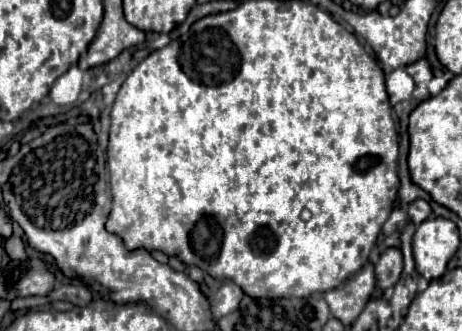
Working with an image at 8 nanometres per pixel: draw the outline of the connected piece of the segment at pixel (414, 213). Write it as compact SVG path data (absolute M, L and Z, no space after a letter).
M417 199L417 201L413 201L413 203L407 205L407 213L409 213L409 219L411 219L415 225L419 225L419 223L423 223L423 221L431 215L431 207L429 207L427 201Z

